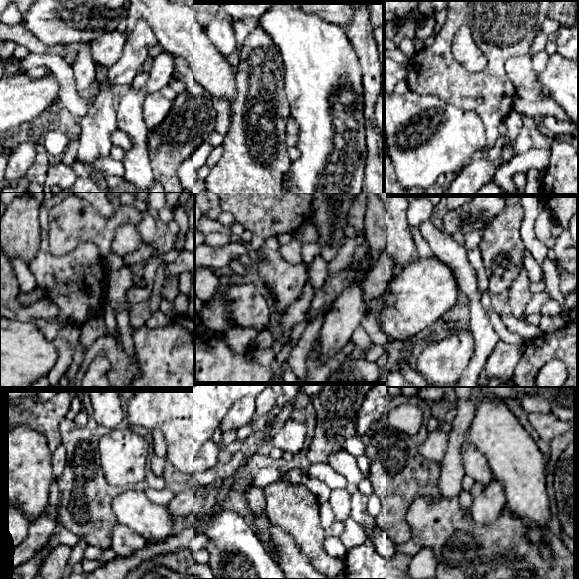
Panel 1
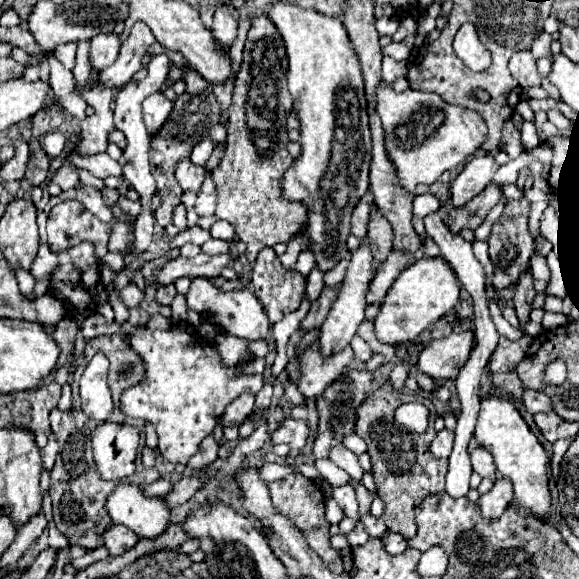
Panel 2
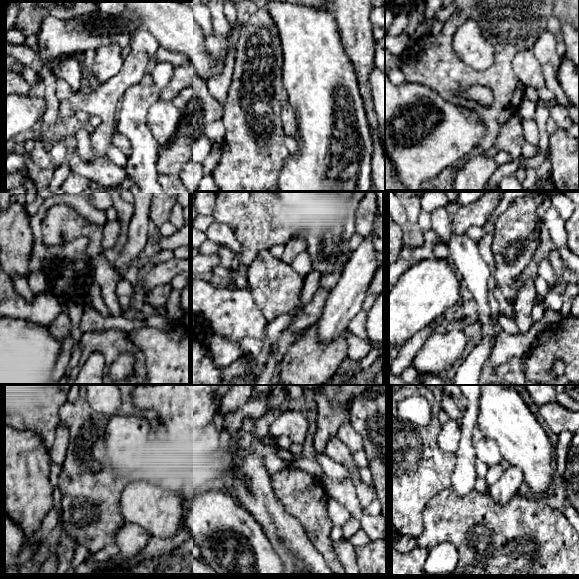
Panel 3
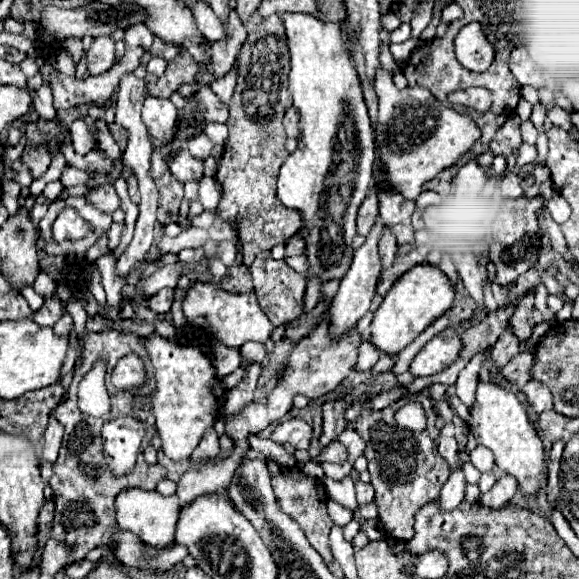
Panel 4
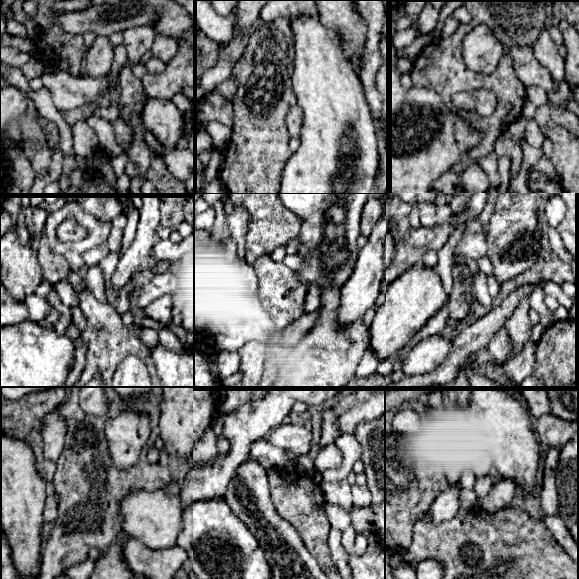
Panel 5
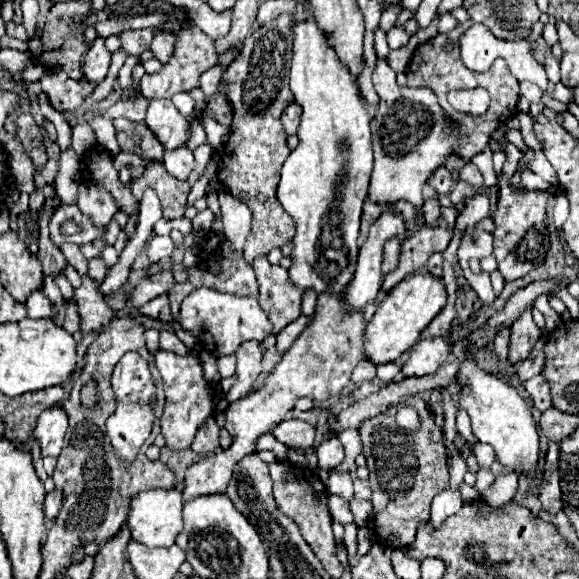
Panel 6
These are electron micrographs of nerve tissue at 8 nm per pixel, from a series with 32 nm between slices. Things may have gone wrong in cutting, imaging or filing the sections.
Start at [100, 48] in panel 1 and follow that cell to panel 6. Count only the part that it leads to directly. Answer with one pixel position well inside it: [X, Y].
[97, 61]

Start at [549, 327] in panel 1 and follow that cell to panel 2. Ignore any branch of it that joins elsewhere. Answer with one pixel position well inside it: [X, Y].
[552, 321]

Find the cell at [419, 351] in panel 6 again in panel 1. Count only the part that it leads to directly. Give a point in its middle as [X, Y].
[444, 363]

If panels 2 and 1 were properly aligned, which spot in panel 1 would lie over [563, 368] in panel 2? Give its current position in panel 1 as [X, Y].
[562, 369]

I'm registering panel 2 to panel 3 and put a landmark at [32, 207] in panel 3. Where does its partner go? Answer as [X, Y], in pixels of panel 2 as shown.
[39, 207]

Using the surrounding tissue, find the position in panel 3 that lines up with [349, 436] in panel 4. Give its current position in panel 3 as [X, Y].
[346, 430]

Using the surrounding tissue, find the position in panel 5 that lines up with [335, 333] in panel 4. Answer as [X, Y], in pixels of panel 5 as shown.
[337, 333]

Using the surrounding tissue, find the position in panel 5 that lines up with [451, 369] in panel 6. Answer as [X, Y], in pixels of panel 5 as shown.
[447, 368]

